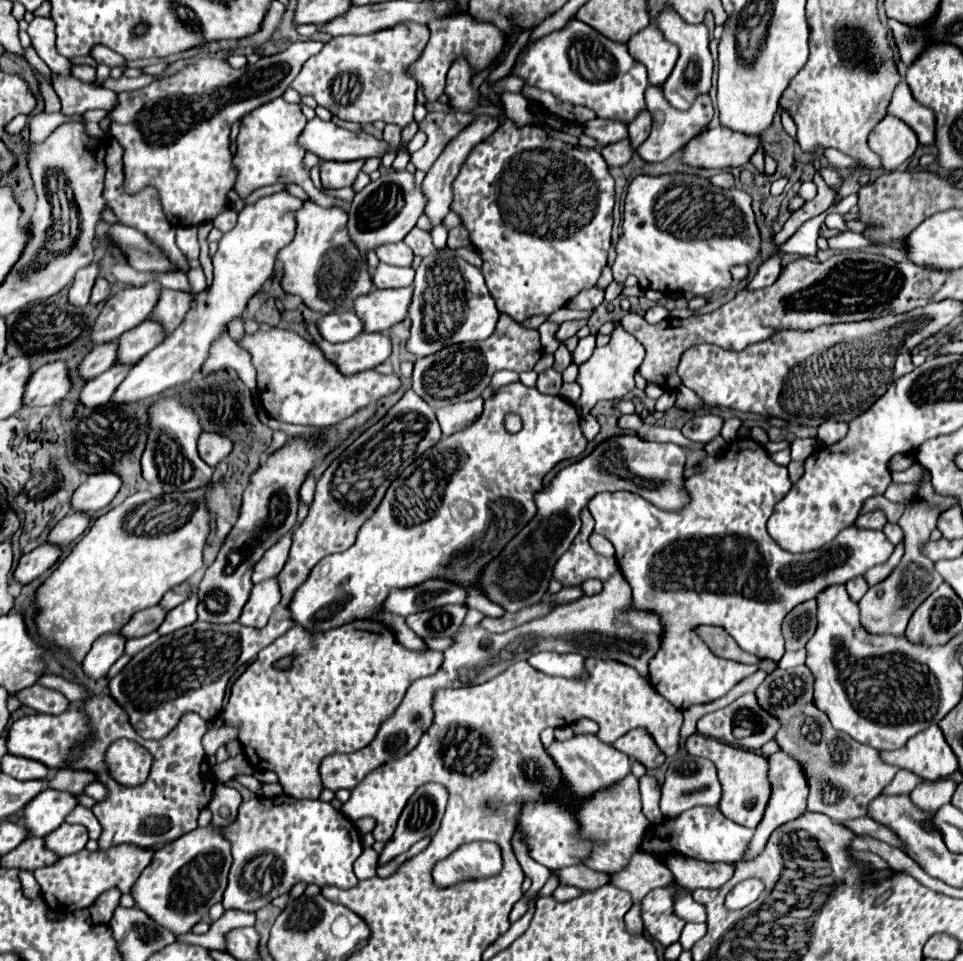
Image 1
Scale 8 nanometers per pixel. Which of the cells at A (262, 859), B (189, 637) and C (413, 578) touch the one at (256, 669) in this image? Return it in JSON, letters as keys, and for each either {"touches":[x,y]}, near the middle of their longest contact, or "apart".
{"A":{"touches":[300,799]},"B":{"touches":[271,643]},"C":{"touches":[335,627]}}

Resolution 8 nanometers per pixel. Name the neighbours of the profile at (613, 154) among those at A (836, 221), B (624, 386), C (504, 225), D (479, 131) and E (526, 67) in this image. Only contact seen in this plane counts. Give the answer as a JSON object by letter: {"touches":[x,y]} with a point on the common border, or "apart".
{"A":"apart","B":"apart","C":{"touches":[603,157]},"D":"apart","E":"apart"}

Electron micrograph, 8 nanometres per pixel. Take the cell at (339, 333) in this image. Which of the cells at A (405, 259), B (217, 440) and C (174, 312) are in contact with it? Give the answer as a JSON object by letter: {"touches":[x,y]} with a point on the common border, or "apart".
{"A":"apart","B":"apart","C":"apart"}

